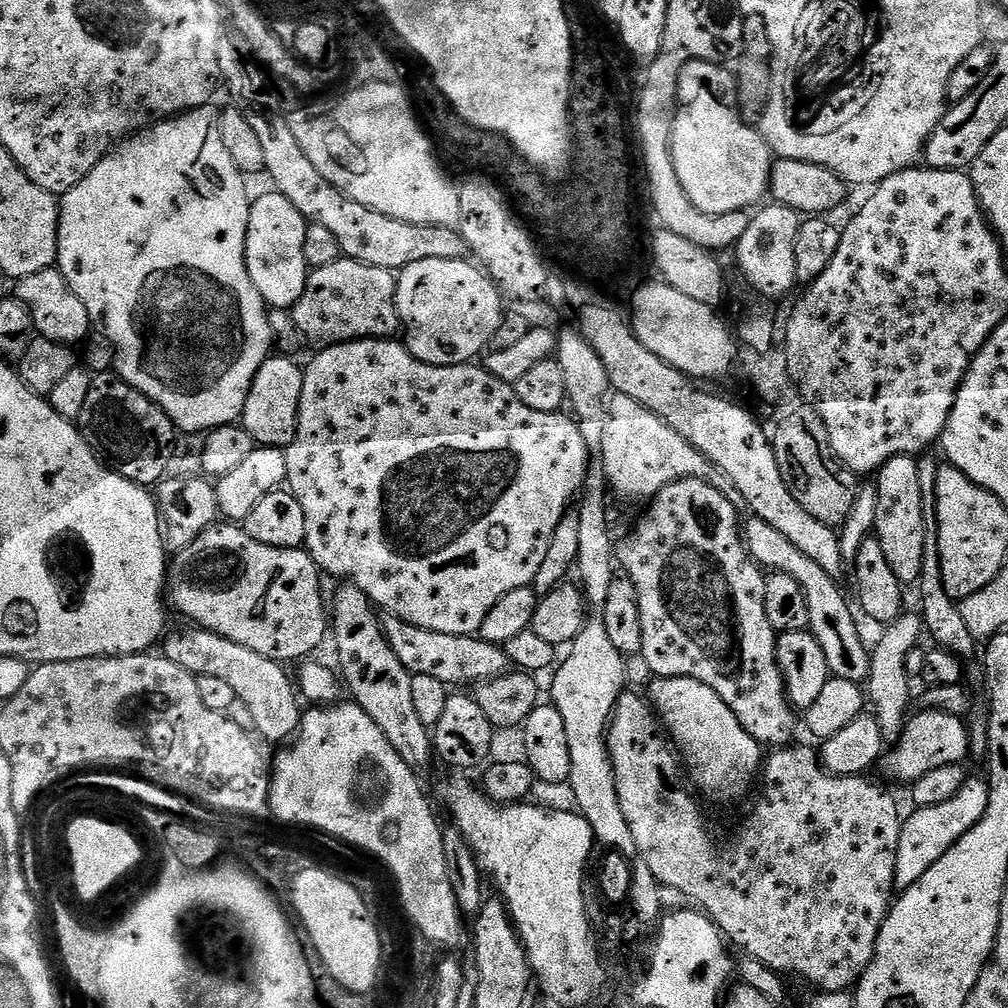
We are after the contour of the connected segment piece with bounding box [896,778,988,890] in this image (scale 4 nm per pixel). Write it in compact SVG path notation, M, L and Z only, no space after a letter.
M965 779L962 790L950 802L940 802L938 806L916 808L912 813L903 817L898 838L898 858L896 859L896 886L897 889L912 888L950 846L959 842L978 822L982 822L982 814L988 809L988 782L987 779Z

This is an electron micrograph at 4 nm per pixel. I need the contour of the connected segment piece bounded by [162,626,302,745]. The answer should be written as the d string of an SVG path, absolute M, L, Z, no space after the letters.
M199 626L184 627L188 628L167 633L162 644L163 655L170 662L178 662L178 666L182 666L182 670L191 676L209 676L227 682L234 689L236 698L246 702L254 718L255 735L261 741L269 740L272 744L280 745L291 741L300 730L302 707L297 685L284 669L287 667L279 660L266 658L266 654L257 654L246 646L238 646L238 642L230 642L230 638L222 638L222 634L214 634Z

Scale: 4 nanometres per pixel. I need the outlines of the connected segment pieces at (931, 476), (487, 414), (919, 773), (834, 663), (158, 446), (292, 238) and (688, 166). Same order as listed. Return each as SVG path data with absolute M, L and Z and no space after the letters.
M925 454L918 460L918 480L922 482L922 498L924 499L924 507L928 509L924 513L924 521L926 522L926 554L922 560L922 574L918 581L918 589L920 588L920 608L922 619L930 637L933 636L937 640L939 647L946 652L952 652L959 656L961 661L977 659L978 641L974 634L970 634L970 630L966 626L965 620L960 613L960 606L957 601L950 598L950 594L946 594L946 586L942 582L942 570L940 569L940 555L938 554L938 534L936 533L936 469L938 460L932 457L932 454Z
M377 338L375 340L351 340L348 344L336 344L332 348L321 348L315 353L309 364L304 368L304 381L302 382L302 398L300 399L300 413L298 414L298 430L294 434L294 442L286 450L286 481L287 491L292 493L294 498L298 498L298 506L302 506L302 518L306 518L306 538L303 547L311 554L312 561L320 567L321 573L337 576L337 581L347 582L358 586L362 594L366 594L372 599L373 605L381 613L389 616L396 616L402 622L422 626L422 630L434 630L438 634L458 634L459 636L475 636L479 633L482 622L486 622L486 616L490 610L510 590L527 588L535 581L538 569L542 566L542 561L546 559L546 550L550 550L550 542L554 538L554 530L558 530L558 522L569 511L572 499L577 499L578 493L584 487L584 480L587 478L587 468L589 452L586 442L583 441L582 432L578 423L571 415L564 416L560 412L539 412L530 410L523 402L518 402L518 394L515 387L490 374L487 368L477 366L475 363L455 364L454 366L434 366L422 362L418 357L412 355L407 347L396 338Z
M938 710L917 711L907 717L900 741L883 753L882 768L884 764L884 772L890 779L911 786L916 780L930 774L930 770L938 770L940 766L961 764L967 761L969 756L968 726L961 717Z
M755 518L749 521L746 524L746 543L752 559L769 573L790 574L790 578L794 578L798 586L802 586L810 610L808 628L818 646L822 646L822 652L826 654L829 673L838 678L846 678L846 682L863 685L867 681L872 661L870 648L869 645L864 645L864 640L860 637L860 628L848 609L848 600L836 585L839 584L837 577L826 574L826 570L822 570L818 562L806 558L806 554L802 554L802 550L798 550L798 546L794 546L794 542L789 542L783 534L778 534L774 526Z
M115 371L93 375L78 427L85 440L98 449L104 463L119 476L145 486L159 485L165 479L178 429L157 404L127 384Z
M268 190L265 196L251 201L250 218L246 230L246 266L258 294L262 294L269 309L291 310L306 290L308 273L306 262L306 230L309 223L298 210L294 210L290 198L281 192Z
M692 60L682 70L678 78L676 117L672 127L672 157L682 190L686 190L690 202L706 214L725 216L731 212L742 212L751 209L751 204L759 205L759 200L766 196L774 159L772 149L757 129L742 122L736 104L736 77L727 67Z

